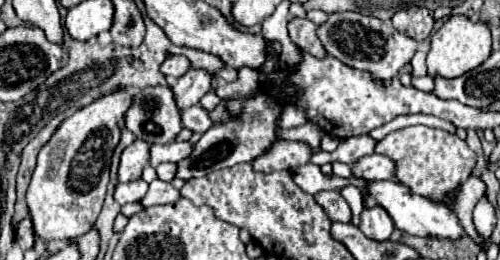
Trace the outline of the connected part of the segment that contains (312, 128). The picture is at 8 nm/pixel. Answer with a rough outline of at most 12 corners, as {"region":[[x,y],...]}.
{"region":[[307,122],[293,130],[279,130],[283,138],[307,142],[319,150],[323,130]]}

